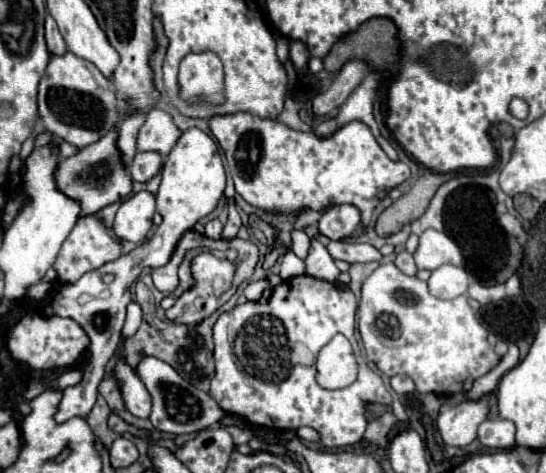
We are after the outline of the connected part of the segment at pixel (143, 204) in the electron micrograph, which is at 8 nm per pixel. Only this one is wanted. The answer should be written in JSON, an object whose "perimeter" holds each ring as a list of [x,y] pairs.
{"perimeter":[[[140,191],[120,205],[114,219],[114,233],[122,241],[140,243],[152,229],[154,213],[156,213],[156,197],[150,191]]]}

